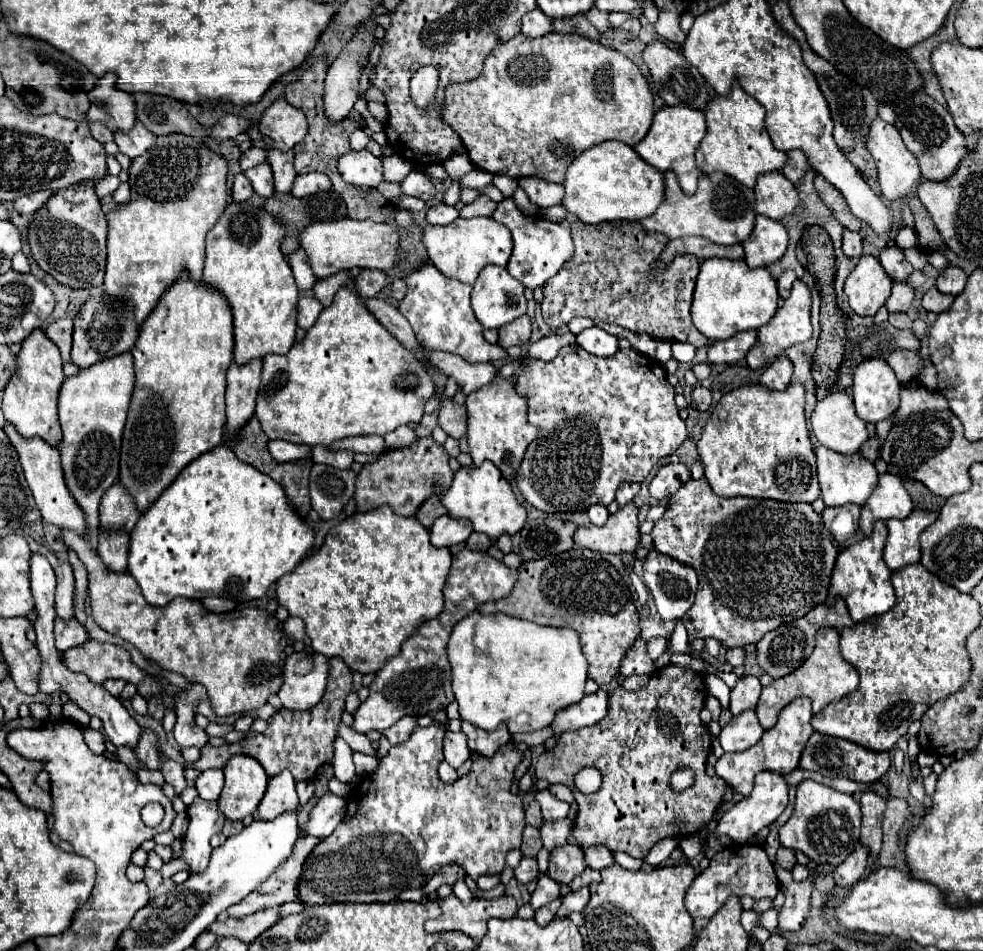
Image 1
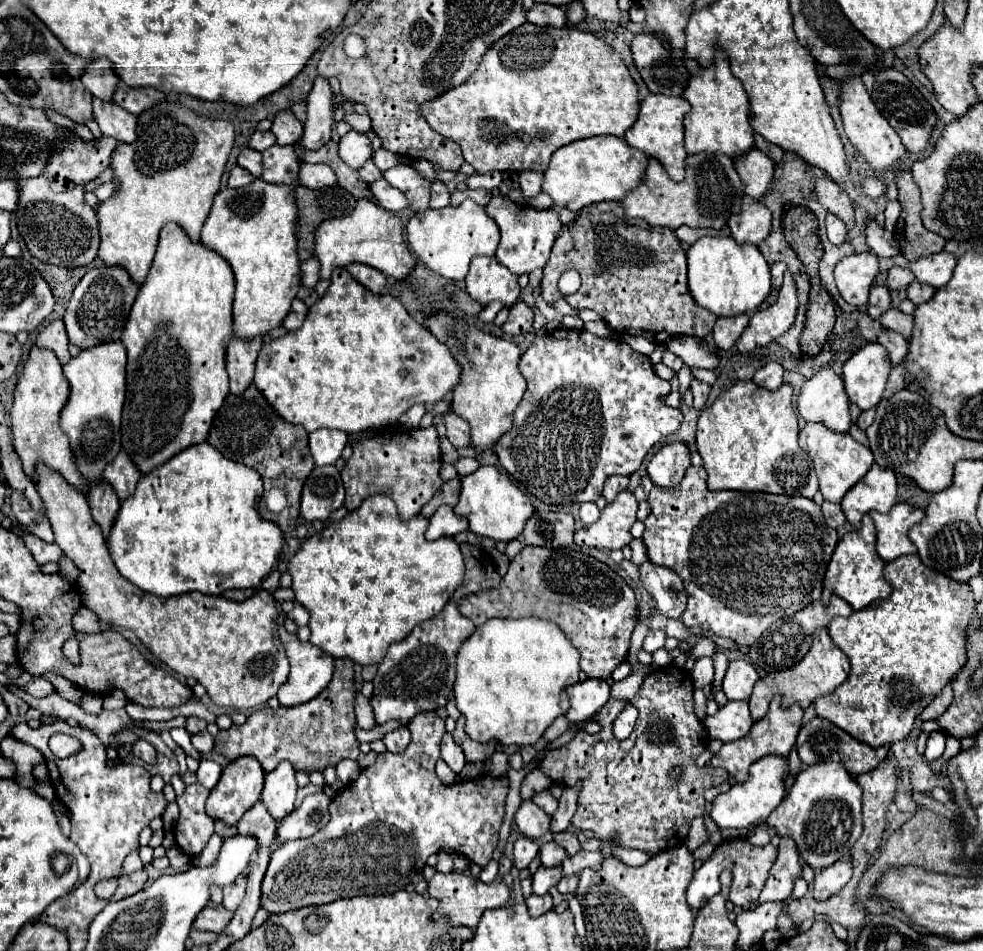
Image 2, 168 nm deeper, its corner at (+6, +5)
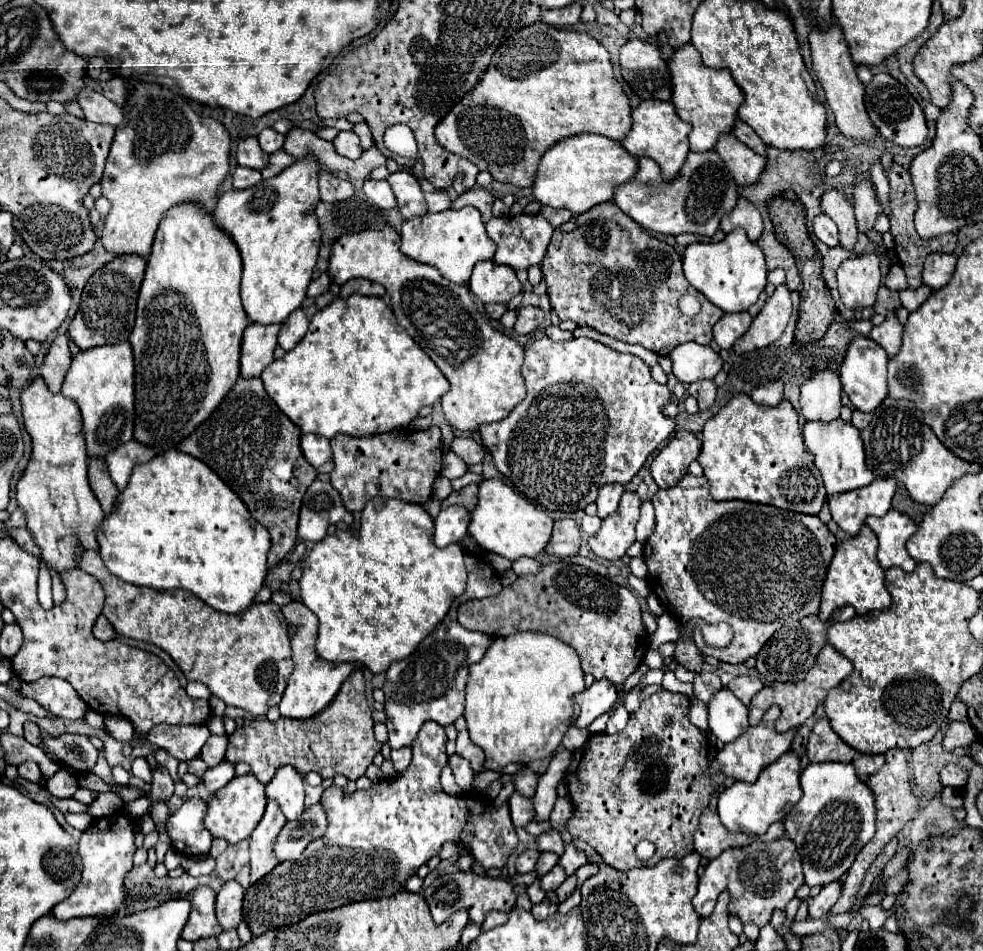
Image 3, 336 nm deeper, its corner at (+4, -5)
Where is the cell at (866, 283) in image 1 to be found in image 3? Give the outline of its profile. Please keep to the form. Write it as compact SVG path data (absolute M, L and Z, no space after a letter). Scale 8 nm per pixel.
M865 253L855 259L847 259L837 269L837 283L841 301L849 309L873 307L877 289L881 285L879 257L875 253Z

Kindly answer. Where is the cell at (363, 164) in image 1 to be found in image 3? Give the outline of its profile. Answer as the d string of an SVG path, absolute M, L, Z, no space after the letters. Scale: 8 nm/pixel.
M339 131L339 135L335 137L333 145L335 145L339 155L343 155L343 157L347 157L351 161L359 159L361 153L363 153L361 141L359 141L359 137L353 131Z

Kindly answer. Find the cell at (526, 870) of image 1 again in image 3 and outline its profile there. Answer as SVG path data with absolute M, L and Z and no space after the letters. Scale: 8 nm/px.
M527 849L527 851L519 853L517 863L515 863L517 873L523 875L523 873L531 873L531 871L535 871L537 859L539 859L539 851L537 851L537 849Z

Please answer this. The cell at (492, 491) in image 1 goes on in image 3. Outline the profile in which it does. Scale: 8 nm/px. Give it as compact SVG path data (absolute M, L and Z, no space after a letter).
M483 479L479 483L477 507L471 511L469 535L487 551L499 553L511 561L535 557L551 537L553 519L548 512L531 503L524 495L505 485L501 479Z

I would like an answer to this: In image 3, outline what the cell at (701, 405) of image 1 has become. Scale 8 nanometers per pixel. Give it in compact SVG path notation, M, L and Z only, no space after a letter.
M697 381L697 383L691 383L689 385L689 395L693 395L699 403L699 411L705 411L713 405L715 401L715 395L717 395L717 389L713 385L713 381Z

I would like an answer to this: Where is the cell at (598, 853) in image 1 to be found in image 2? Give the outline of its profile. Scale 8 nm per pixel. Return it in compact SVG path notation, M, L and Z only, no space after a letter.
M563 831L563 833L553 833L553 841L559 843L569 855L575 855L581 851L581 843L577 841L577 835L571 831Z

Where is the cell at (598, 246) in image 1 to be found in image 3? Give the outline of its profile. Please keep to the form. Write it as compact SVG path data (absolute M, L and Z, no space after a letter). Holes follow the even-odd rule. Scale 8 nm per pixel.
M615 203L595 205L591 211L573 215L565 225L557 227L541 271L551 307L561 321L573 319L579 327L593 327L625 343L643 345L657 355L669 355L677 345L687 341L709 345L713 325L723 317L723 311L707 303L685 279L681 255L671 245L647 235ZM687 293L695 295L701 303L701 311L693 317L683 315L677 307L679 299ZM613 303L625 307L625 317L623 311L621 315L611 311Z

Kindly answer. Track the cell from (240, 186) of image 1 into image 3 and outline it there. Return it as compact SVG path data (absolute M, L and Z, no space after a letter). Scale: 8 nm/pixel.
M237 167L237 171L233 173L233 189L239 189L239 191L255 187L259 181L261 181L261 173L259 171Z

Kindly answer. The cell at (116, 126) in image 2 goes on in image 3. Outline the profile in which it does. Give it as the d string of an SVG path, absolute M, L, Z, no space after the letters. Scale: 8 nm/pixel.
M85 87L79 93L77 103L85 111L87 121L93 121L93 123L99 123L99 125L111 125L115 129L123 127L123 123L127 123L123 109L119 105L115 105L113 101L109 101L107 97L93 91L91 87Z

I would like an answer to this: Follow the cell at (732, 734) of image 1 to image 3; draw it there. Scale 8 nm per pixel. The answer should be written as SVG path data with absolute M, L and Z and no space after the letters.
M725 687L713 695L709 707L709 729L717 735L719 741L723 743L731 743L737 737L741 737L747 727L747 707L735 699L735 695L731 695Z

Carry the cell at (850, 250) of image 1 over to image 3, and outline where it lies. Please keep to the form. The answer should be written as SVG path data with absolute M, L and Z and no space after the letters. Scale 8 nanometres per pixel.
M819 215L815 217L815 223L813 223L813 231L815 235L829 247L837 247L839 245L839 237L837 237L837 227L835 223L827 217L827 215Z

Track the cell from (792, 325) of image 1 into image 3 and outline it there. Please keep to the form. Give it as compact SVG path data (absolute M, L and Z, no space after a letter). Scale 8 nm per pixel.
M783 283L775 289L773 297L767 299L765 307L753 319L747 333L735 341L735 345L733 345L735 353L743 355L743 353L749 353L755 349L763 349L763 347L771 345L773 341L777 341L785 333L787 323L791 319L791 313L793 313L791 291Z

